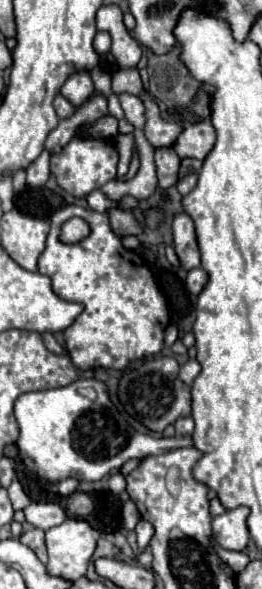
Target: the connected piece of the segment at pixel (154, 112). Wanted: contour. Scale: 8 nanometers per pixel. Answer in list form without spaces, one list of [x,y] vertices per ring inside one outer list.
[[[142,90],[138,94],[138,98],[144,102],[144,108],[146,108],[146,124],[144,124],[144,136],[148,138],[148,142],[154,146],[154,148],[170,148],[174,146],[176,138],[182,134],[182,126],[176,124],[176,122],[166,122],[162,116],[160,116],[160,108],[158,104],[148,96],[146,90]]]

